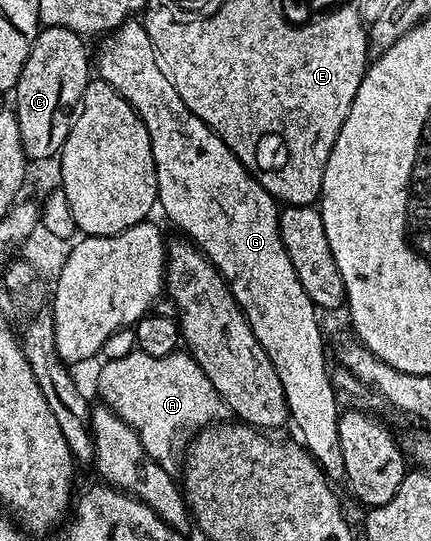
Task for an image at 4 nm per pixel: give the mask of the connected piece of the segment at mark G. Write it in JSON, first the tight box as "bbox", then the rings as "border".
{"bbox":[97,17,345,480],"border":[[[131,17],[99,43],[102,44],[98,47],[97,74],[108,85],[112,85],[112,89],[116,89],[120,97],[129,101],[148,129],[158,178],[157,206],[160,211],[162,207],[163,213],[182,230],[179,232],[200,248],[208,262],[222,274],[223,281],[240,305],[256,341],[260,341],[264,353],[268,353],[268,361],[272,361],[276,377],[280,377],[280,385],[286,394],[289,422],[292,425],[294,423],[298,430],[297,438],[302,446],[319,463],[327,479],[345,480],[344,453],[340,453],[338,444],[339,396],[330,384],[331,370],[326,367],[328,347],[322,344],[322,327],[318,324],[320,311],[314,306],[308,293],[304,293],[304,285],[300,285],[300,277],[296,277],[296,269],[292,269],[292,261],[282,244],[278,228],[279,204],[274,196],[269,195],[250,176],[243,163],[230,152],[228,145],[224,145],[222,138],[186,108],[180,93],[176,93],[172,81],[158,61],[158,54],[148,37],[145,22]]]}

